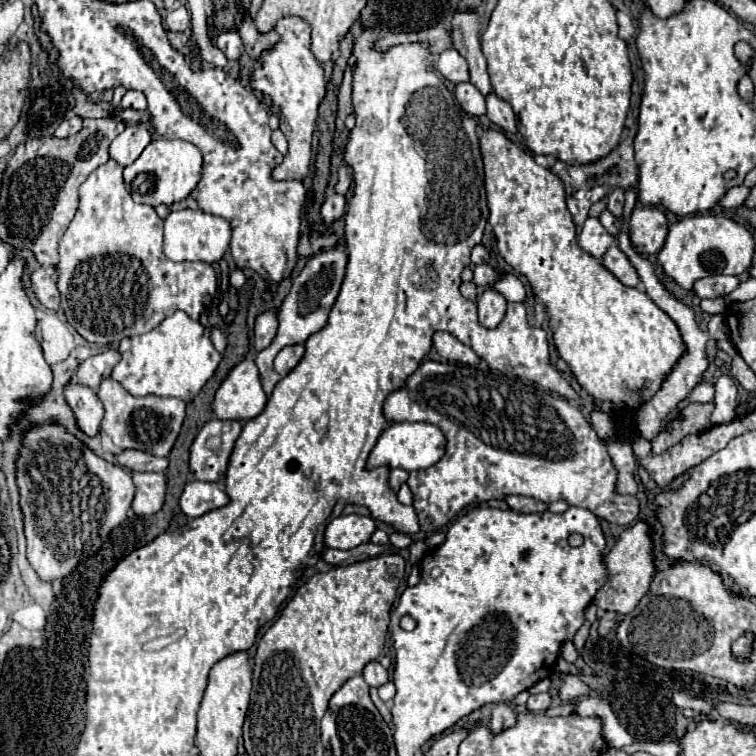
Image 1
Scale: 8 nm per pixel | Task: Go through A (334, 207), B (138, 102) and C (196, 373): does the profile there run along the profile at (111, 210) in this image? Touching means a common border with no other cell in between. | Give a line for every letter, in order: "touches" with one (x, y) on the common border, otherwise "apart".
A: apart
B: apart
C: touches (165, 318)

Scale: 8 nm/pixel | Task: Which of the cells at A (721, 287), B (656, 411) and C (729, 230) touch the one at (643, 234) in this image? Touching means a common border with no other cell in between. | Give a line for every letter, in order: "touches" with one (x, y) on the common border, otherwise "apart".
A: apart
B: touches (631, 244)
C: touches (664, 240)

